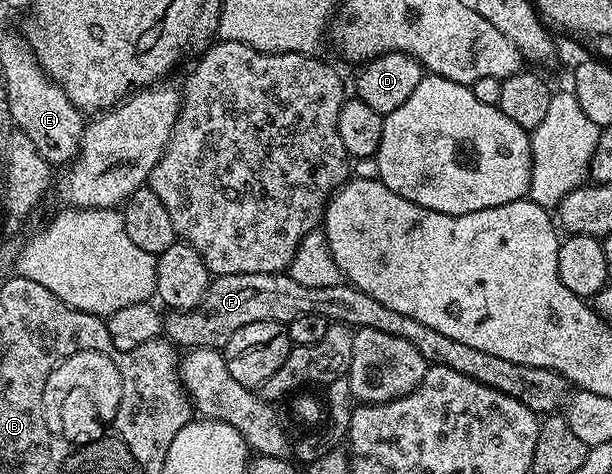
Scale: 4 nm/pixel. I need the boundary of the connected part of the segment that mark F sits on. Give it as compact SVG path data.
M286 271L256 275L217 275L211 280L201 303L194 309L167 312L162 318L162 327L165 336L183 350L221 350L228 339L232 339L240 327L248 327L248 323L275 321L289 326L290 321L300 319L300 315L320 315L327 323L349 325L355 331L376 329L400 335L402 339L408 339L430 365L452 367L454 371L460 371L460 375L468 375L470 379L476 379L524 403L524 407L539 415L550 415L561 410L568 396L568 382L556 371L544 367L528 367L524 363L512 363L512 359L499 359L496 355L476 351L476 347L468 347L468 343L448 339L448 335L440 335L440 331L432 331L432 327L424 327L424 323L416 323L416 319L408 319L408 315L400 315L400 311L392 307L384 307L380 299L372 299L372 295L360 291L352 284L304 287L304 283L296 283L296 279L292 279Z

